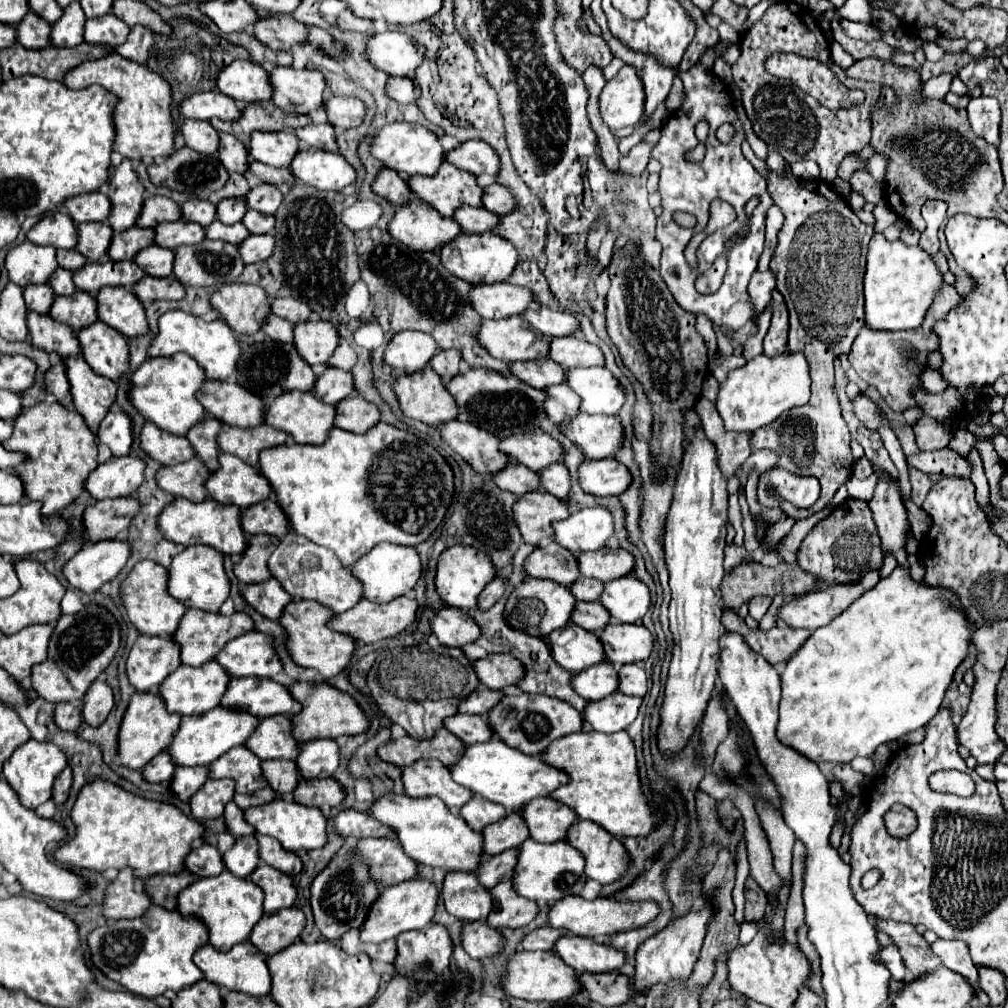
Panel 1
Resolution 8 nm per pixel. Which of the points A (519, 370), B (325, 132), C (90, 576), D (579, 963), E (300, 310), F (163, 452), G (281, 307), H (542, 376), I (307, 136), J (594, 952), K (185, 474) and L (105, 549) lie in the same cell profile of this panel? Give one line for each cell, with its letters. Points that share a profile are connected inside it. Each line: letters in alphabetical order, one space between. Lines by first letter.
A H
B I
C L
D J
E G
F
K

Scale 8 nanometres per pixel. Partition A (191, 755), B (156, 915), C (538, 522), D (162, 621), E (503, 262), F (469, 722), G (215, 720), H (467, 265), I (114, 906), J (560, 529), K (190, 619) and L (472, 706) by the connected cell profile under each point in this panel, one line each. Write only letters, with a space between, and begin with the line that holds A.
A G
B
C
D
E H
F
I
J
K
L

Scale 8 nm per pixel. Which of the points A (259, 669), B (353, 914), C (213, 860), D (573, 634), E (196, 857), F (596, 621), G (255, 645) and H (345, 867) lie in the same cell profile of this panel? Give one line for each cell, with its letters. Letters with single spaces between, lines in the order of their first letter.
A G
B H
C E
D
F

